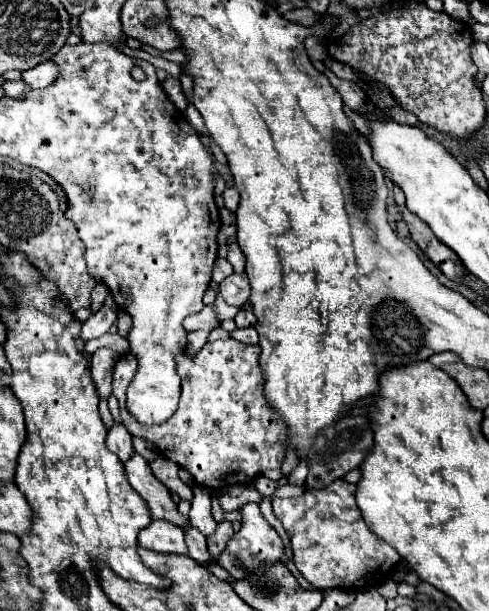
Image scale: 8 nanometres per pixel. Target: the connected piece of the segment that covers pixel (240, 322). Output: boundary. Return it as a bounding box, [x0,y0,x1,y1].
[235,309,255,327]

